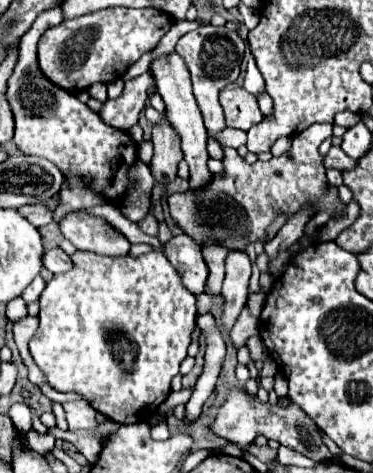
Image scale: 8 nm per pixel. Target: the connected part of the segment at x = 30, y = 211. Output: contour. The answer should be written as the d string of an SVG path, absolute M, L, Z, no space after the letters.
M22 206L20 208L20 214L26 216L28 222L32 222L36 228L44 226L44 224L50 224L54 220L54 212L48 208L48 206Z

